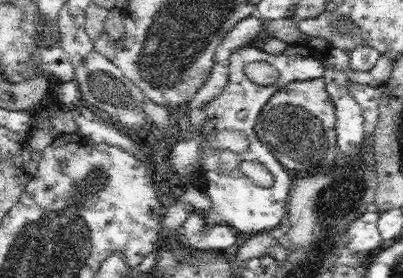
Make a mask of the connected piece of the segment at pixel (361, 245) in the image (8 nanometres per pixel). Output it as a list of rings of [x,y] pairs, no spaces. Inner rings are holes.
[[[374,208],[365,210],[361,217],[351,223],[347,229],[347,243],[345,248],[356,250],[360,253],[369,253],[371,250],[383,248],[384,239],[381,238],[381,233],[377,228],[380,211]]]

